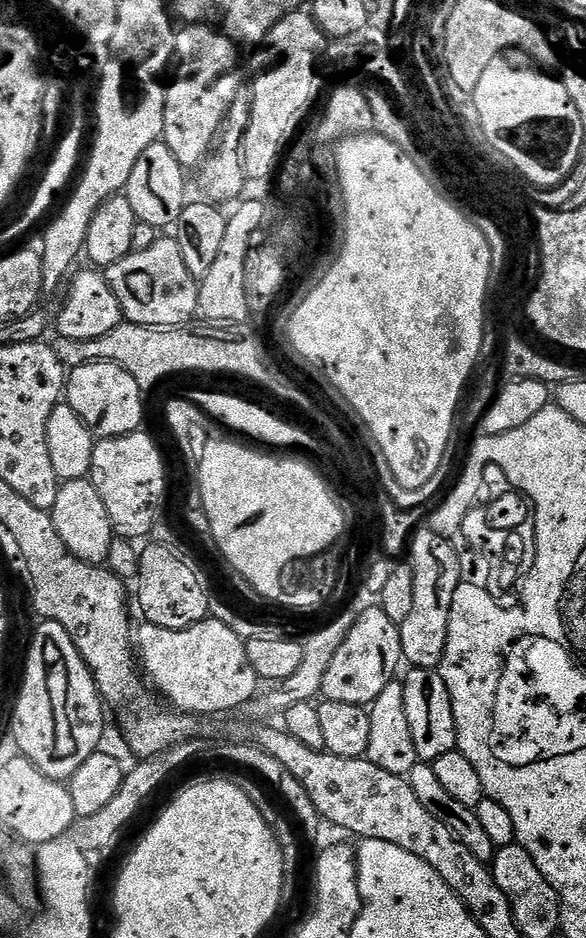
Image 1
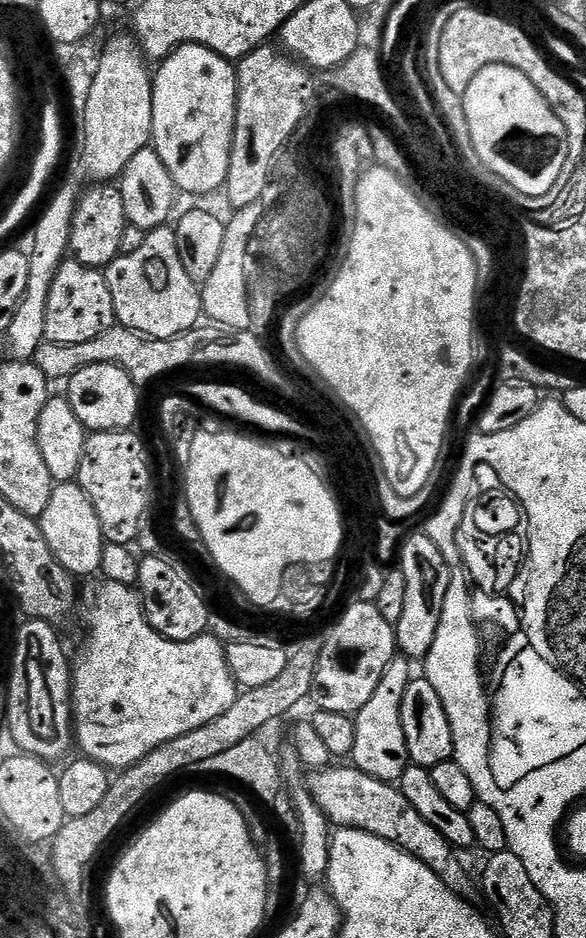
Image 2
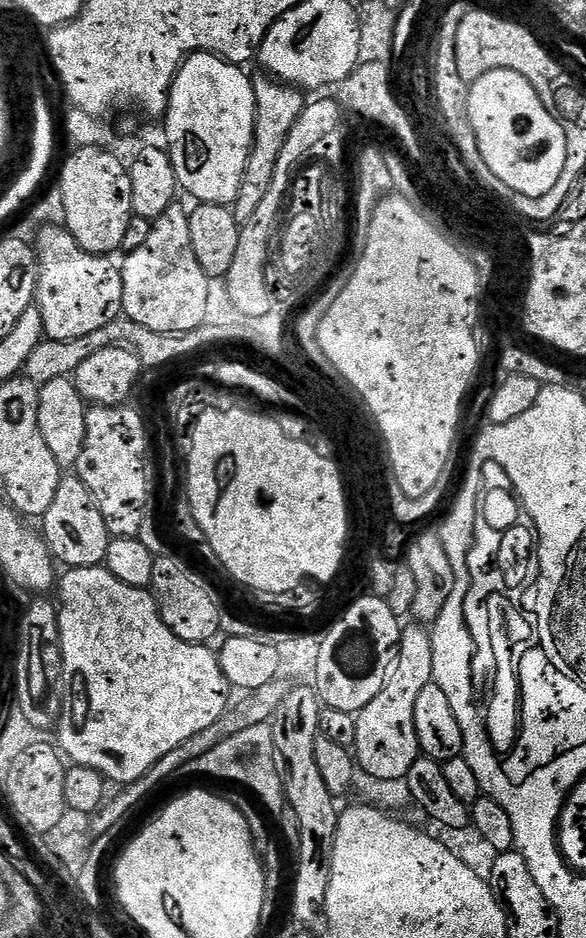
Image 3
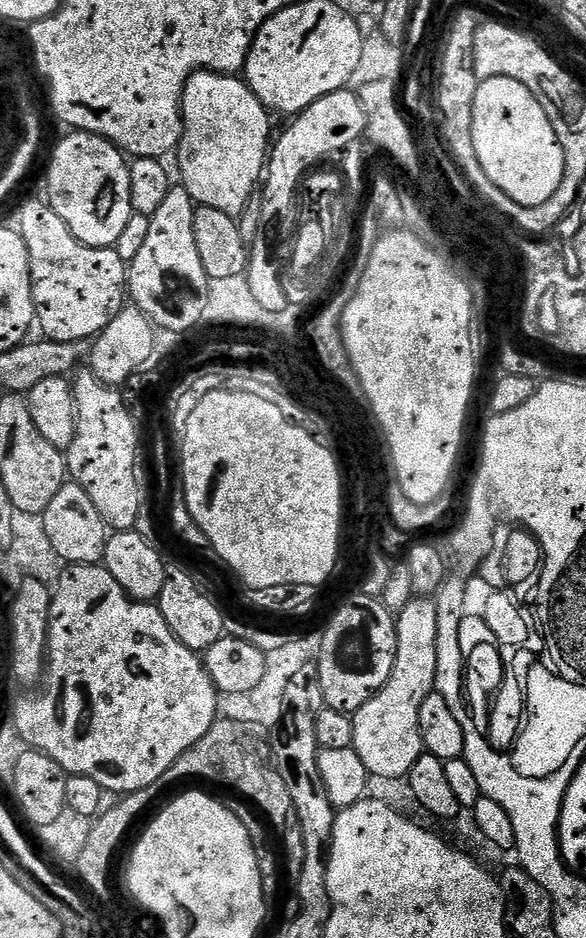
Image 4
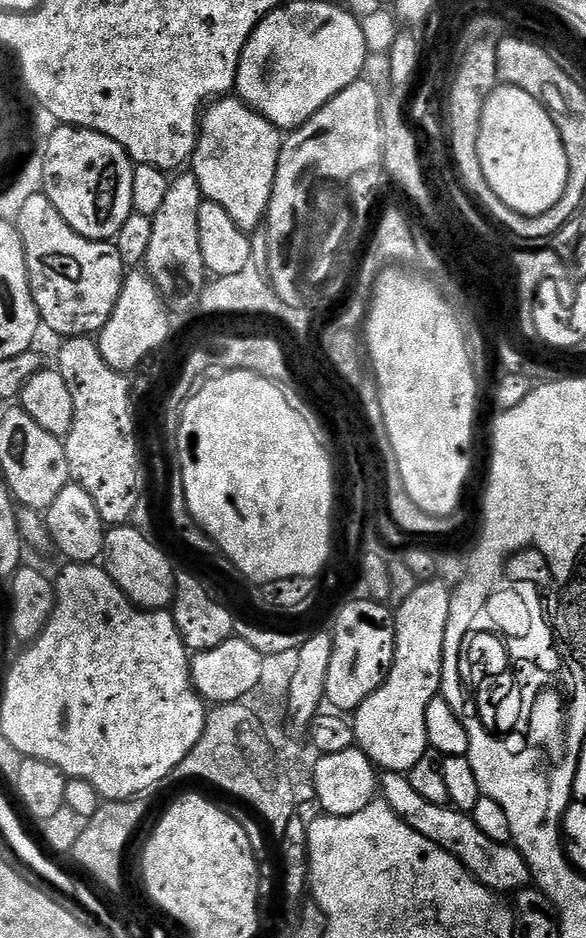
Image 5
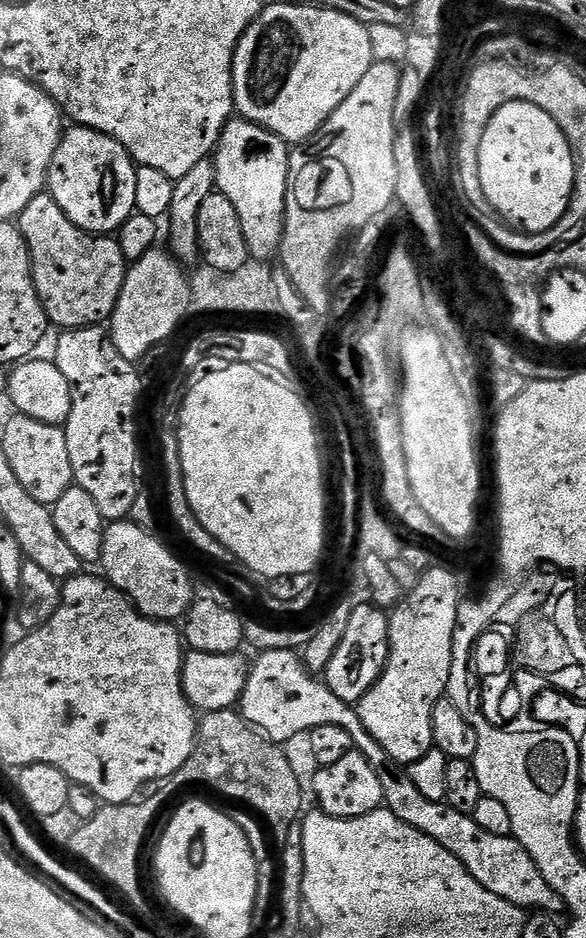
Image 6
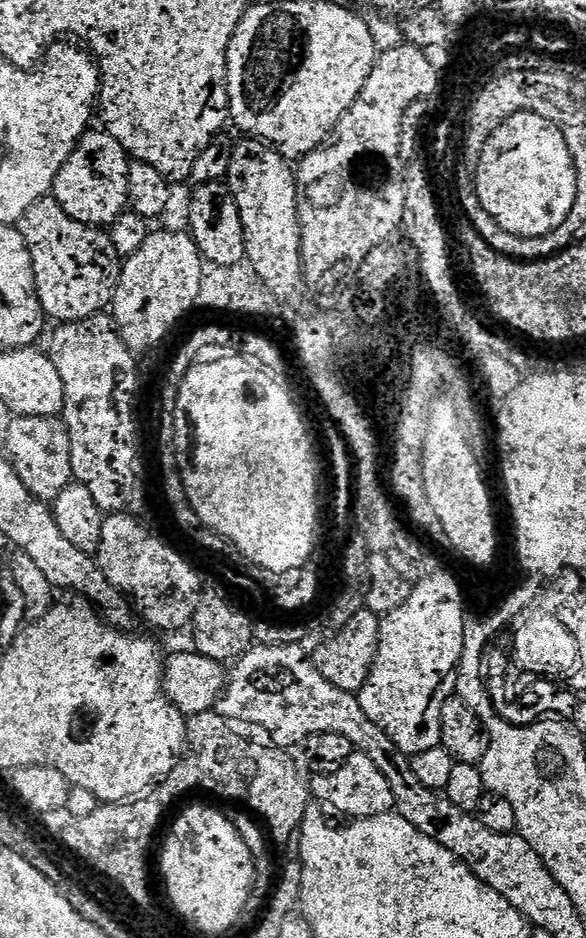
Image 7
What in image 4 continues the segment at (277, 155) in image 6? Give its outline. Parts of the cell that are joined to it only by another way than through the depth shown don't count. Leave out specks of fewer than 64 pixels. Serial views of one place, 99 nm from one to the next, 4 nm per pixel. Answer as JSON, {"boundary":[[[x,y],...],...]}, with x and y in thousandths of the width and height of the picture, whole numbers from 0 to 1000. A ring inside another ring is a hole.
{"boundary":[[[379,77],[331,78],[314,93],[307,119],[314,123],[314,142],[304,159],[312,200],[340,221],[379,224],[379,228],[408,232],[423,219],[423,212],[439,204],[437,195],[442,192],[445,195],[457,178],[461,155],[468,149],[466,125],[408,80]]]}

